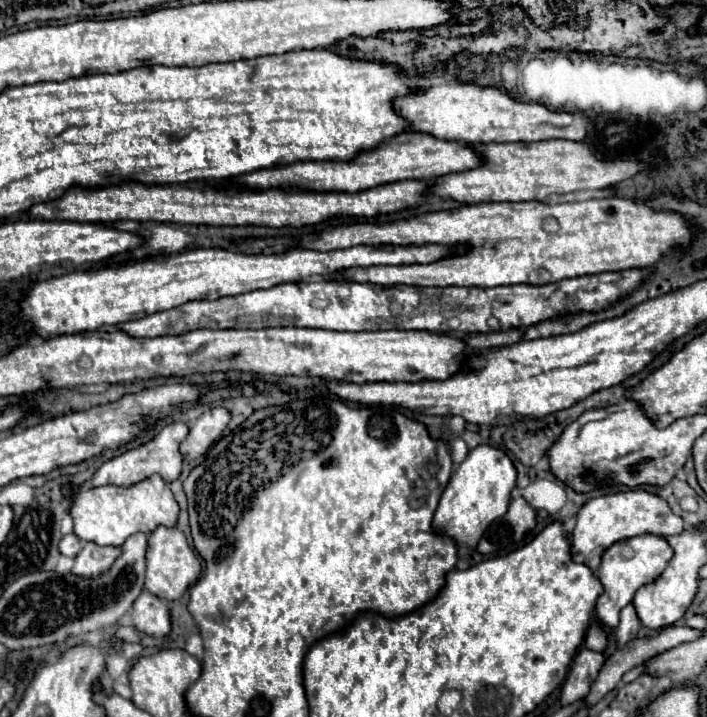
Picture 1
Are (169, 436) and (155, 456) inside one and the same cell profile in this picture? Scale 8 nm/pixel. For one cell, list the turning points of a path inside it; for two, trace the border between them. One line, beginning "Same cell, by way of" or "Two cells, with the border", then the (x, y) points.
Same cell, by way of (166, 449)

